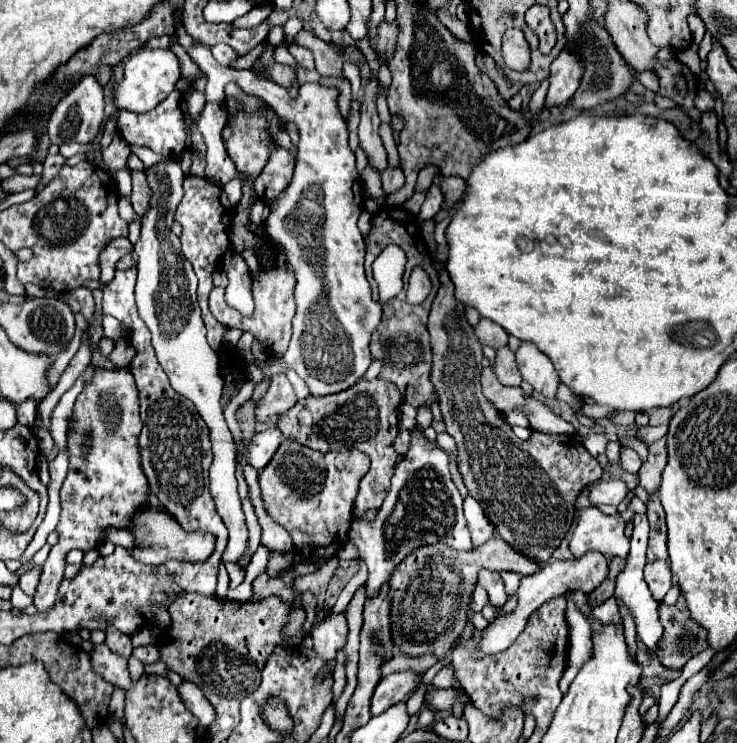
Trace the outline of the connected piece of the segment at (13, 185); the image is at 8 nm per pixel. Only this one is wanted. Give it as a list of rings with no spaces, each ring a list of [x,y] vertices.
[[[10,175],[10,177],[4,179],[2,187],[4,187],[6,191],[10,191],[10,193],[20,193],[20,191],[24,191],[24,189],[34,189],[36,183],[38,183],[38,179],[40,179],[40,177],[34,177],[34,175],[30,175],[30,177]]]

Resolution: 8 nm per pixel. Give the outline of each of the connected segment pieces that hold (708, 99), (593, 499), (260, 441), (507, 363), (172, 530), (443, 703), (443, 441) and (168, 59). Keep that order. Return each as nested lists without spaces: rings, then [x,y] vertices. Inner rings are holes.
[[[700,91],[698,95],[696,95],[696,109],[700,111],[700,113],[708,113],[708,111],[714,111],[714,105],[716,105],[716,101],[714,101],[714,95],[710,93],[710,91]]]
[[[606,479],[606,481],[596,481],[586,487],[588,499],[592,505],[620,505],[626,497],[626,483],[620,479]]]
[[[272,427],[268,431],[262,431],[262,433],[254,435],[248,441],[246,451],[244,451],[246,463],[252,465],[256,471],[262,471],[270,463],[270,459],[276,453],[280,441],[282,441],[282,435],[280,435],[278,427]]]
[[[502,347],[498,353],[496,353],[496,367],[494,367],[494,373],[498,377],[498,381],[506,387],[518,387],[522,383],[522,375],[516,367],[516,361],[514,361],[514,353],[508,349],[508,347]]]
[[[152,507],[144,509],[142,513],[138,513],[132,519],[130,525],[132,535],[136,535],[138,547],[132,549],[132,557],[136,561],[144,561],[144,563],[152,563],[152,565],[160,565],[164,561],[176,559],[176,561],[184,561],[184,563],[204,563],[208,559],[208,555],[212,555],[214,545],[216,545],[216,535],[208,533],[208,531],[184,531],[172,515],[164,513],[164,511],[156,511]]]
[[[428,687],[426,703],[434,705],[438,711],[450,709],[456,703],[456,689],[432,689],[432,687]]]
[[[444,432],[444,433],[441,433],[440,435],[437,435],[437,442],[439,446],[447,449],[455,456],[455,462],[457,463],[458,450],[454,439],[452,439],[452,437],[450,437],[450,435],[447,432]]]
[[[142,49],[138,53],[130,53],[124,65],[124,77],[114,83],[114,105],[118,111],[132,111],[132,113],[148,113],[154,109],[162,99],[166,99],[176,81],[180,79],[180,63],[176,55],[168,49]]]

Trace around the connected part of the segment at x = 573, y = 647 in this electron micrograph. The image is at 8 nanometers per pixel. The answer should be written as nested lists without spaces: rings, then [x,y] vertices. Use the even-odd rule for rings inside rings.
[[[566,599],[566,621],[570,625],[570,655],[568,655],[568,669],[560,679],[560,691],[566,695],[568,685],[576,677],[582,663],[590,659],[592,653],[592,629],[586,621],[584,613],[574,605],[572,599]]]

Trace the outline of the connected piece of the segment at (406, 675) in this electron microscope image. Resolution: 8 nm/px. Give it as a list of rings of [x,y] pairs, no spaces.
[[[402,671],[382,677],[372,697],[372,709],[370,709],[372,715],[384,713],[392,705],[406,703],[410,695],[418,689],[418,685],[420,685],[420,673],[416,671]]]

